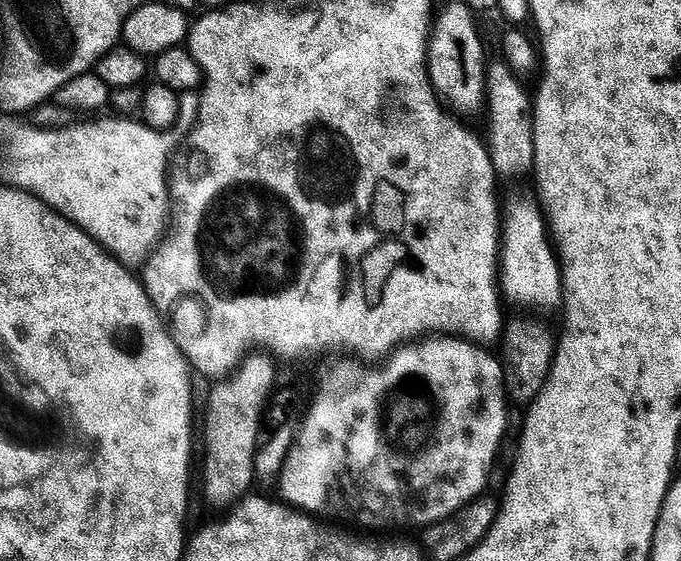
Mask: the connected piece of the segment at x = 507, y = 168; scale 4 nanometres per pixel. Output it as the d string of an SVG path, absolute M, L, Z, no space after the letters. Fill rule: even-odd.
M493 61L487 72L485 92L488 108L488 136L486 143L491 154L491 164L499 177L514 178L535 165L536 147L533 142L534 106L531 97L522 88L517 73L505 61Z

